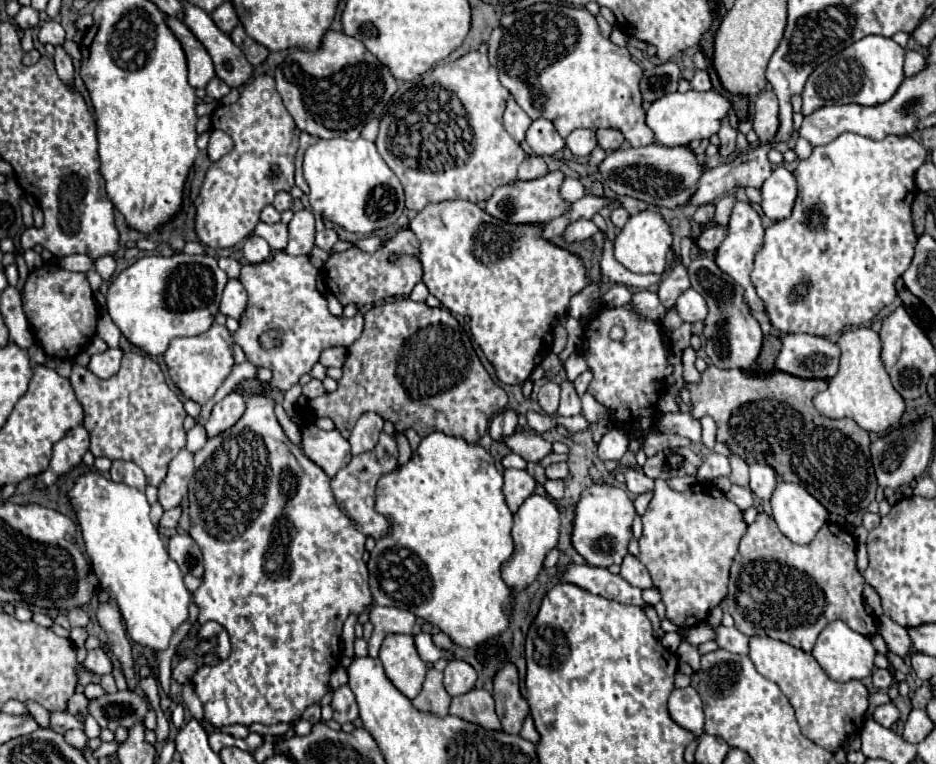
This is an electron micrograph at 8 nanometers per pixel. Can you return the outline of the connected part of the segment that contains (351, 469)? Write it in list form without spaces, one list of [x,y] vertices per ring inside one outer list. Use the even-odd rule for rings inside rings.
[[[381,434],[377,446],[369,452],[363,452],[359,456],[353,456],[353,462],[349,462],[343,470],[339,470],[339,476],[335,476],[331,480],[331,488],[333,488],[333,494],[339,502],[339,506],[345,508],[345,512],[349,514],[349,518],[357,524],[357,528],[365,534],[365,536],[371,536],[375,540],[383,538],[389,530],[389,522],[383,514],[379,514],[375,510],[375,490],[377,490],[377,482],[393,472],[397,466],[397,442],[393,436],[387,436],[387,434]]]

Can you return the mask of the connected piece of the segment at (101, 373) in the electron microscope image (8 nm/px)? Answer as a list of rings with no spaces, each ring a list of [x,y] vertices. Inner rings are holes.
[[[107,348],[103,354],[91,356],[89,370],[93,374],[97,374],[99,378],[111,378],[113,374],[119,372],[121,358],[123,358],[123,350],[121,348]]]

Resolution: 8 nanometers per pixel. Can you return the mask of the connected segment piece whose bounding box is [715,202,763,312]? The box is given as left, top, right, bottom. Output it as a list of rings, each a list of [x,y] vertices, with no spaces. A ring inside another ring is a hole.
[[[737,202],[733,206],[733,212],[731,212],[731,218],[729,218],[729,234],[727,238],[721,242],[721,246],[717,248],[717,256],[715,256],[715,262],[717,266],[729,274],[737,284],[743,286],[745,290],[745,302],[749,304],[751,310],[757,310],[757,312],[763,312],[763,302],[759,302],[757,294],[755,294],[755,288],[749,280],[749,274],[753,270],[753,260],[755,260],[755,254],[761,250],[763,246],[763,226],[761,226],[761,218],[759,214],[745,202]]]

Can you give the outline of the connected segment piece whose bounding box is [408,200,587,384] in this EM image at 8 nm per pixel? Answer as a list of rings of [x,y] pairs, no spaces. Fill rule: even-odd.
[[[469,200],[427,204],[408,226],[419,238],[419,262],[429,292],[453,314],[467,314],[471,318],[471,334],[503,384],[523,384],[551,352],[553,322],[567,314],[571,296],[587,284],[583,258],[543,238],[545,224],[503,222]]]

